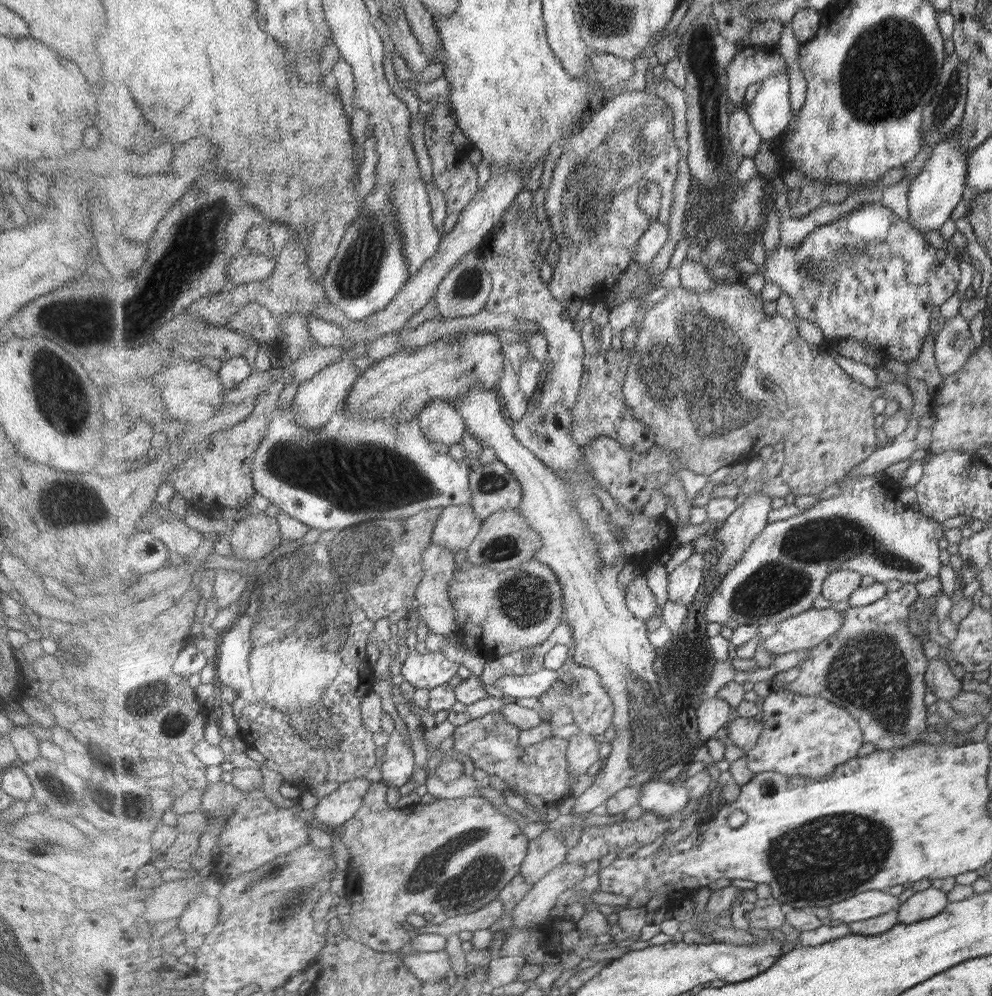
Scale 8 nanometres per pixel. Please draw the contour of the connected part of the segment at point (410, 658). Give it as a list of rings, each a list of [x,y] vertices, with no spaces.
[[[409,650],[403,662],[401,674],[415,688],[428,691],[445,684],[459,672],[459,663],[453,662],[442,652],[420,654]]]

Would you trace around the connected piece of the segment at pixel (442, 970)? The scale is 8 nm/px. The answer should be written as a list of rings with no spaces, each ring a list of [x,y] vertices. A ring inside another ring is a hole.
[[[411,949],[407,954],[395,952],[403,962],[421,979],[439,977],[444,980],[445,974],[451,969],[451,958],[446,951],[423,952]]]

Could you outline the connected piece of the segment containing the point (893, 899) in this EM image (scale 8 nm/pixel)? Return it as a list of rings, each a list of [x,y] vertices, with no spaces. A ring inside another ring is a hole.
[[[868,891],[829,906],[831,917],[844,923],[877,918],[902,906],[898,896],[885,891]]]

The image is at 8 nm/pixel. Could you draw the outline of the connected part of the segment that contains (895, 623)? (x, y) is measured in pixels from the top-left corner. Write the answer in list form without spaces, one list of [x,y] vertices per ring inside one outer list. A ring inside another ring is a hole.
[[[904,583],[900,589],[896,591],[888,592],[881,600],[868,604],[867,606],[853,607],[850,606],[844,610],[844,623],[843,626],[827,640],[824,640],[819,646],[812,649],[812,653],[799,663],[800,673],[799,676],[791,683],[788,684],[787,690],[803,694],[805,696],[822,696],[827,700],[830,700],[833,704],[839,705],[841,708],[846,708],[858,721],[863,730],[863,737],[865,737],[865,744],[873,744],[876,751],[893,751],[897,749],[907,749],[917,745],[919,738],[922,738],[923,733],[927,728],[927,704],[925,704],[925,692],[929,690],[926,683],[926,670],[929,667],[927,663],[927,656],[925,656],[925,650],[923,650],[923,643],[917,636],[910,633],[908,622],[911,618],[909,614],[909,608],[911,604],[919,598],[918,588],[916,584]]]

